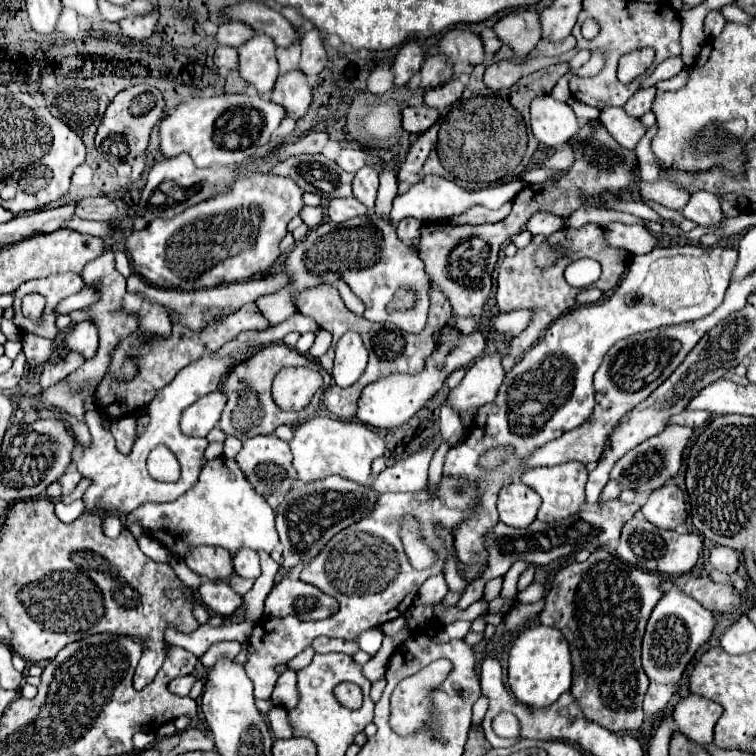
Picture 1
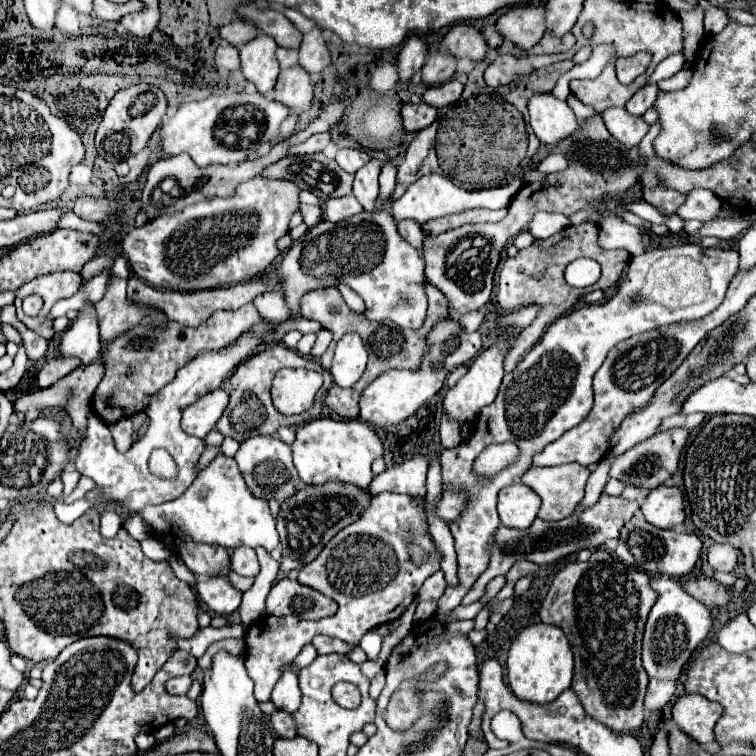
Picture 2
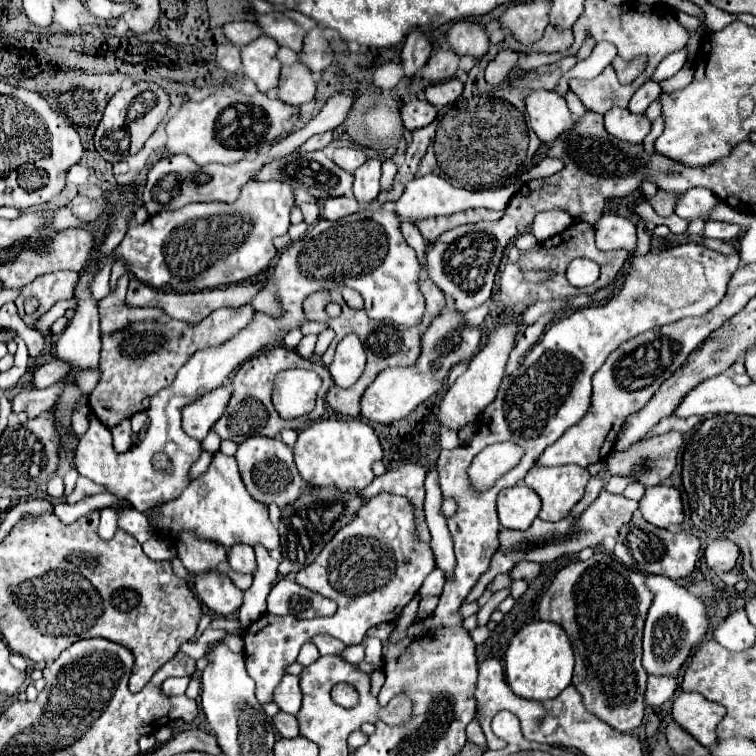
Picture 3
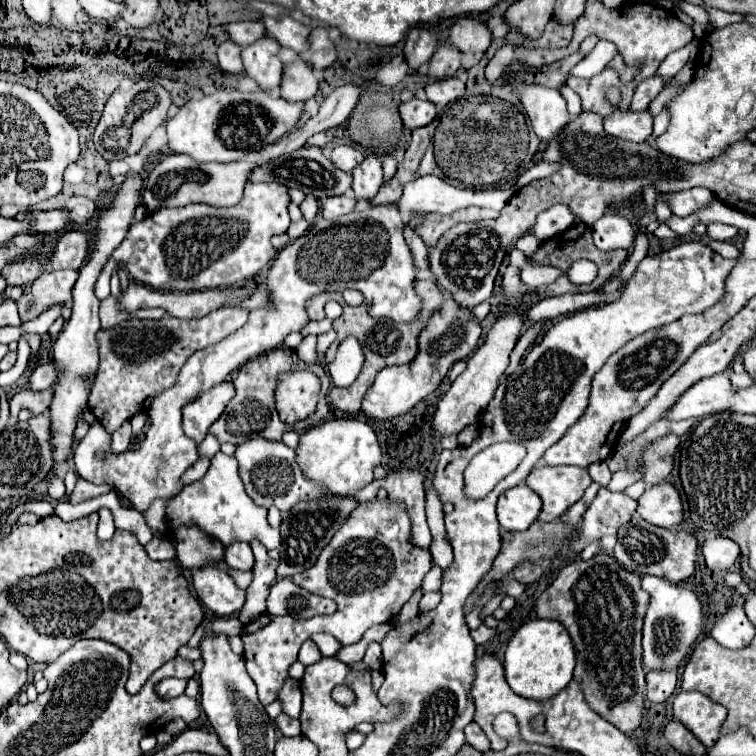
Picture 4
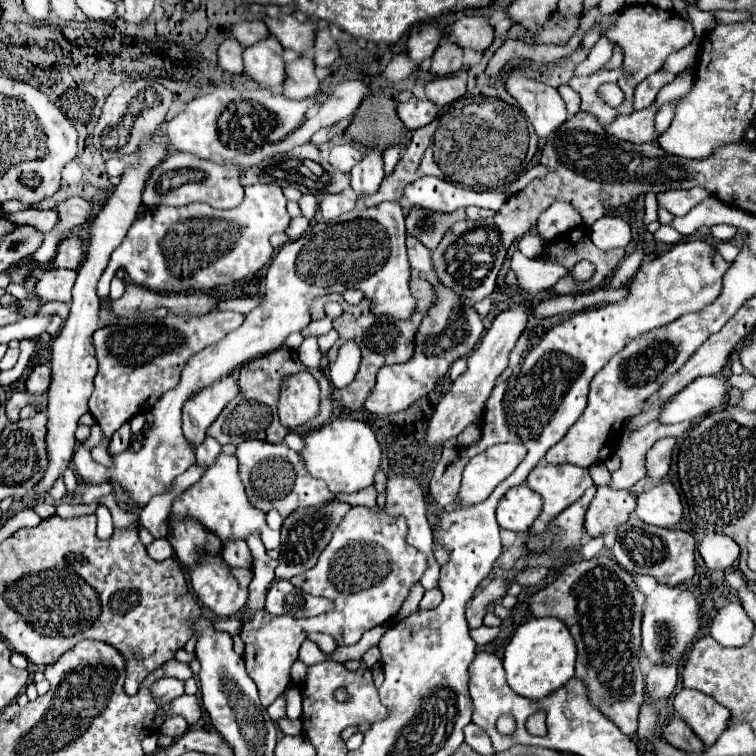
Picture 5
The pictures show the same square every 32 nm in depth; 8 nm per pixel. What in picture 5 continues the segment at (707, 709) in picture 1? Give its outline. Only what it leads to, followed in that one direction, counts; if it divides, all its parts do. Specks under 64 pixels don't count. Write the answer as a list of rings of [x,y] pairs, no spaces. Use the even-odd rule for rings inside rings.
[[[686,688],[674,696],[674,712],[706,746],[712,746],[718,740],[730,716],[730,712],[710,696]]]

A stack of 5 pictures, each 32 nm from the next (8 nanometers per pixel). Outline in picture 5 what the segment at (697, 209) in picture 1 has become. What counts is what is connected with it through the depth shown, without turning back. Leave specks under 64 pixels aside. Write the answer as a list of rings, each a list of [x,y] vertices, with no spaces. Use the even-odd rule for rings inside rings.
[[[690,188],[690,190],[672,190],[658,194],[658,204],[668,208],[674,216],[686,216],[694,206],[710,198],[704,188]]]

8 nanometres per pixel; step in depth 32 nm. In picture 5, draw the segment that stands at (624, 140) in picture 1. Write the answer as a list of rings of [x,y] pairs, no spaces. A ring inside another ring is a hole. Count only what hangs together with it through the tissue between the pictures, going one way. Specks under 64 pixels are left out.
[[[652,106],[632,112],[630,116],[618,114],[610,124],[604,126],[604,130],[620,140],[628,140],[634,144],[652,142],[658,138],[654,132],[654,114],[656,110]]]

